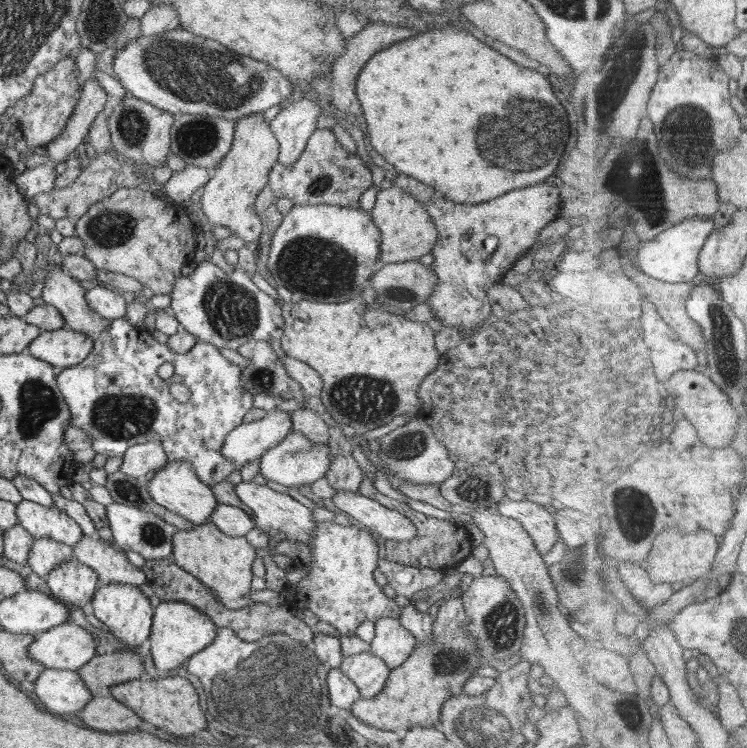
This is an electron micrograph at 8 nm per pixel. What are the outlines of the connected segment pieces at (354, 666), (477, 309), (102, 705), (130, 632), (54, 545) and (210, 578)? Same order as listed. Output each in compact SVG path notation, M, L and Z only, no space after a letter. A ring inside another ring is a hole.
M370 650L345 656L339 666L359 688L362 697L373 699L386 686L391 668Z
M547 182L511 190L502 196L477 205L442 200L438 194L435 194L425 204L425 209L433 218L439 232L436 244L431 250L434 254L434 262L429 266L436 276L437 285L427 298L426 303L433 308L434 319L442 320L446 327L459 329L460 326L464 326L466 330L470 326L480 326L492 314L490 303L488 303L488 288L501 282L502 275L512 269L515 261L520 259L525 250L529 250L532 244L537 241L536 237L540 230L561 214L574 213L565 200L565 193L559 191L556 185L550 185ZM490 236L498 238L498 246L494 252L489 254L484 247L484 240Z
M96 694L80 712L76 712L76 716L90 729L106 732L130 730L136 728L142 720L133 710L126 708L124 703L114 697Z
M108 583L100 584L91 598L94 616L103 622L107 628L110 628L110 634L120 638L122 642L128 645L128 649L134 650L144 643L148 643L151 633L151 624L153 618L150 599L138 586L126 583Z
M38 538L34 540L34 546L30 547L27 562L39 577L46 578L52 569L63 565L63 562L72 557L72 547L50 538Z
M208 520L191 530L177 529L173 536L171 555L178 566L201 580L227 609L241 609L255 604L250 599L250 581L253 577L251 566L256 560L257 550L245 536L227 536Z

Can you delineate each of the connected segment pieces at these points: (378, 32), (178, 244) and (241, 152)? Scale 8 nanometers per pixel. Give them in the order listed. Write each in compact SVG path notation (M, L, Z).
M371 24L364 30L358 32L352 38L347 40L346 51L340 55L336 62L332 64L332 71L330 72L330 89L331 102L343 112L358 116L363 114L362 105L358 100L356 94L355 81L360 75L360 71L366 65L366 62L372 56L384 49L388 49L394 43L401 42L406 38L415 36L418 34L416 30L410 30L410 28L400 28L400 26L390 26L390 24Z
M136 185L122 187L95 202L75 223L76 235L85 244L85 257L95 264L96 269L104 268L110 272L126 274L148 286L154 295L172 292L174 283L181 276L182 266L192 261L198 249L194 239L197 229L198 224L188 217L185 208L174 208L165 198L154 192L141 190Z
M252 113L236 120L231 149L212 171L212 176L201 192L202 210L210 224L229 228L232 236L242 238L246 244L256 242L262 234L262 223L255 210L255 200L268 184L270 171L279 155L279 145L269 124L264 113Z

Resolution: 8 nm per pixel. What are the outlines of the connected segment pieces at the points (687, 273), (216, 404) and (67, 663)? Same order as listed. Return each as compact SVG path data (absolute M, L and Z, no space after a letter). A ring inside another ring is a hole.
M692 217L682 221L679 225L674 225L671 229L659 234L656 239L642 241L644 248L640 250L640 266L650 272L656 278L662 278L666 282L686 282L693 283L694 278L703 272L700 261L704 247L708 239L718 228L714 219L706 217Z
M125 316L109 321L109 327L103 333L100 333L98 338L94 339L93 344L92 352L90 352L80 364L57 371L57 385L59 386L64 400L68 403L71 412L71 424L74 428L80 428L82 432L86 432L91 436L93 449L98 454L107 454L112 458L113 456L122 456L127 451L127 448L130 448L135 444L156 441L163 446L163 449L167 454L168 462L190 462L190 466L192 466L194 472L196 472L197 478L200 482L206 484L206 486L211 488L214 484L224 482L231 472L234 471L234 466L232 466L233 462L221 453L221 447L224 444L227 434L244 422L244 415L253 407L252 402L254 402L253 394L250 391L245 391L243 389L242 383L240 382L241 374L238 365L227 360L220 353L217 346L200 340L198 340L197 343L184 354L172 352L167 343L160 343L156 339L155 334L151 334L144 326L132 326ZM168 362L174 366L174 375L166 380L162 380L158 377L158 368L160 368L162 364L168 364ZM178 382L184 384L184 386L190 390L190 396L188 396L187 402L179 402L170 393L170 386L172 386L172 384L178 384Z
M66 622L36 635L28 652L46 669L78 671L97 655L97 646L86 629Z

